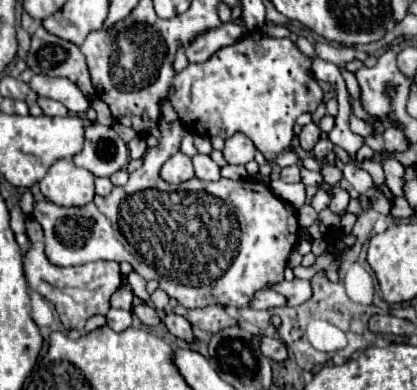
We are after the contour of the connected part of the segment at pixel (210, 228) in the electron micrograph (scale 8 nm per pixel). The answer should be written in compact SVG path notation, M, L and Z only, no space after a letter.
M164 119L160 121L160 147L148 149L143 156L140 169L130 173L130 181L122 187L114 187L112 195L106 197L94 197L94 201L82 205L82 207L60 207L52 201L40 201L34 205L32 217L42 225L44 229L44 243L46 243L46 257L52 265L60 267L72 267L72 265L84 265L90 261L106 259L106 261L128 261L132 263L134 271L140 273L146 281L156 279L160 283L160 289L168 293L168 297L174 297L182 307L196 309L206 307L212 303L218 305L232 305L232 307L248 307L254 299L254 293L260 289L268 289L280 281L284 281L284 267L288 261L288 255L292 253L292 247L298 241L296 235L296 211L292 205L286 205L282 199L278 199L268 185L264 185L258 179L246 179L246 181L232 181L232 179L220 179L220 181L202 181L202 179L190 179L188 187L170 185L162 181L159 172L162 165L170 155L178 153L178 143L186 135L186 127L176 121L168 125Z

